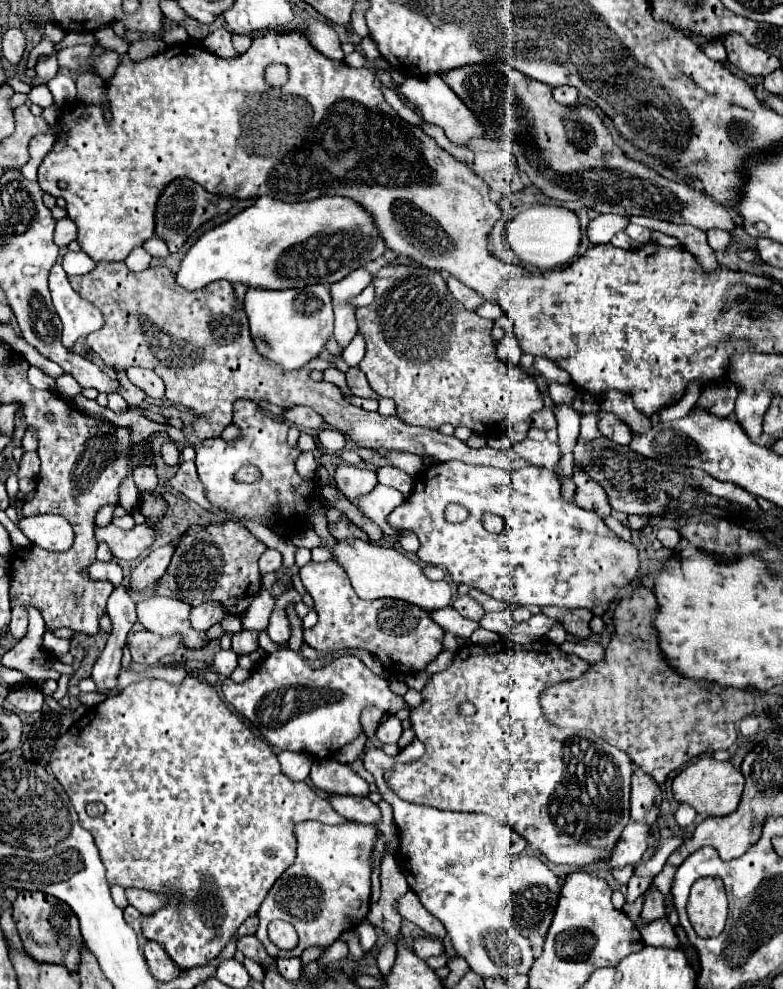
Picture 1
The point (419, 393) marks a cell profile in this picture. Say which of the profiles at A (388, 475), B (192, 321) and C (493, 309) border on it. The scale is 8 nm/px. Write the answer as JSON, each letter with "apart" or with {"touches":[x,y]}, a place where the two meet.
{"A":"apart","B":{"touches":[414,424]},"C":{"touches":[483,316]}}

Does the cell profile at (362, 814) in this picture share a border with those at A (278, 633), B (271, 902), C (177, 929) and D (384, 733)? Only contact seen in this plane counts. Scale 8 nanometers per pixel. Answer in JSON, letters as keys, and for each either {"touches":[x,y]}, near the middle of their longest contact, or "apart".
{"A":"apart","B":{"touches":[361,822]},"C":{"touches":[336,810]},"D":"apart"}

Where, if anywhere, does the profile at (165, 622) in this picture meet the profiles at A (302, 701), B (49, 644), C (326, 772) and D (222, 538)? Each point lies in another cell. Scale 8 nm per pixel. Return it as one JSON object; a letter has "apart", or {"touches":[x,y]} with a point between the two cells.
{"A":"apart","B":"apart","C":"apart","D":{"touches":[174,597]}}

